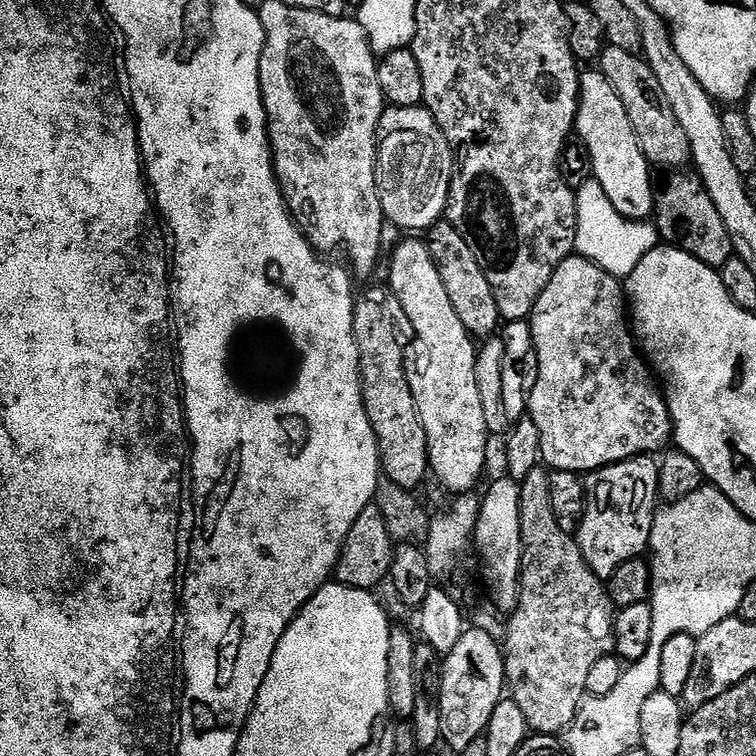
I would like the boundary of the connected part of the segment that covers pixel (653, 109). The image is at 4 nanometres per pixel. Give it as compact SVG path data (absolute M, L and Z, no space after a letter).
M605 47L600 54L598 71L618 90L618 98L622 98L622 106L626 106L626 118L630 118L630 126L634 126L638 146L649 165L668 168L664 170L683 169L692 159L690 142L674 115L674 106L670 106L666 94L662 94L662 85L654 78L654 70L635 52Z

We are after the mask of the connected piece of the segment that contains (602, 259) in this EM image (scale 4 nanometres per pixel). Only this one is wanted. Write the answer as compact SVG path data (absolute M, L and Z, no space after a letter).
M596 179L587 180L583 186L575 189L576 193L576 247L575 251L581 256L585 256L590 262L594 262L602 270L617 278L627 278L632 273L634 266L646 258L661 243L660 234L656 230L655 223L648 220L631 220L618 210L614 210L614 202L606 198L602 186Z

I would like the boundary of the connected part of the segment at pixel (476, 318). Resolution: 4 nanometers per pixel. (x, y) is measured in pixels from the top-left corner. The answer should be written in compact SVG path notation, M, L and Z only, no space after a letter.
M441 218L433 228L428 229L426 243L430 250L430 258L434 258L434 266L438 266L442 286L446 286L446 294L455 312L458 313L462 326L466 326L469 336L495 337L502 324L498 302L494 302L494 290L490 282L486 282L486 274L482 274L482 266L478 266L478 258L474 258L474 250L466 246L466 238L462 238L462 234L454 230L454 226L447 218Z

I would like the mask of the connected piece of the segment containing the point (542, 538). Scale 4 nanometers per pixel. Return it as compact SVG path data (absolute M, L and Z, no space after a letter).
M536 467L526 474L524 480L519 481L520 501L518 502L518 514L520 515L520 537L524 553L522 554L522 566L520 567L520 597L516 603L516 608L507 617L504 635L502 637L502 647L504 649L504 678L506 681L507 695L514 702L518 702L519 709L522 710L523 717L526 718L529 729L537 735L559 735L567 733L568 728L574 722L576 711L586 699L586 678L593 668L594 662L603 656L611 656L615 653L616 643L614 642L614 605L608 598L608 590L605 581L596 577L594 570L582 558L582 550L576 544L576 538L573 533L562 530L558 526L558 521L554 519L554 506L550 506L550 478L548 472L543 467Z

